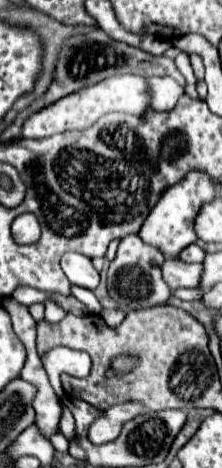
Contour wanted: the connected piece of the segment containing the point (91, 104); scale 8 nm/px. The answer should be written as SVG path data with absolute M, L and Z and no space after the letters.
M137 75L109 77L93 87L85 87L73 95L67 95L67 97L59 99L57 103L53 103L51 107L45 107L43 111L29 117L25 123L25 137L45 139L45 137L51 137L55 133L65 133L65 131L73 131L73 129L87 129L101 115L111 113L111 111L125 111L125 113L143 115L145 109L147 109L147 87L145 87L143 77L137 77Z

